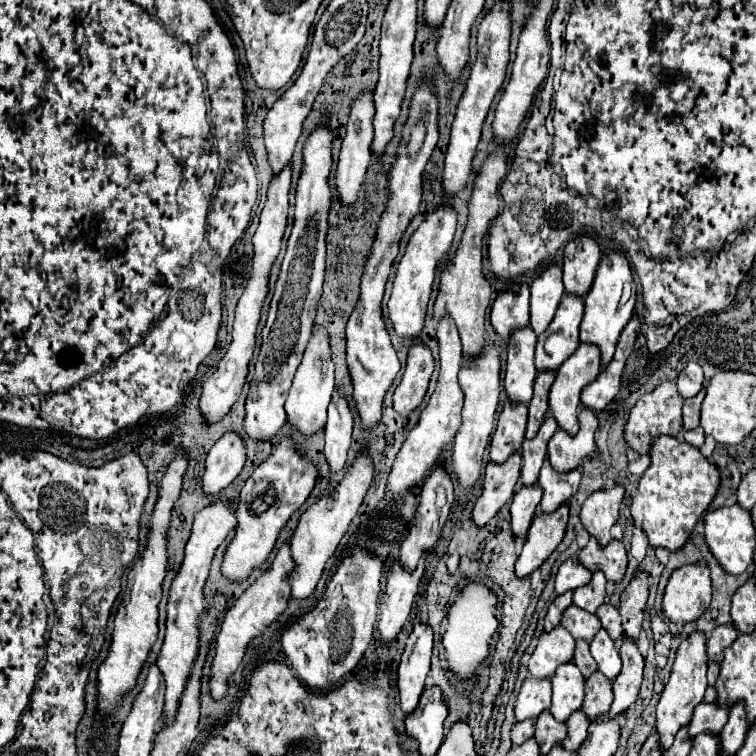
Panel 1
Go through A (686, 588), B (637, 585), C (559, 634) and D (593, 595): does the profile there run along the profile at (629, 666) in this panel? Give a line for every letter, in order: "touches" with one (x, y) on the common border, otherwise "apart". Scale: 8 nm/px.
A: apart
B: touches (629, 638)
C: apart
D: apart

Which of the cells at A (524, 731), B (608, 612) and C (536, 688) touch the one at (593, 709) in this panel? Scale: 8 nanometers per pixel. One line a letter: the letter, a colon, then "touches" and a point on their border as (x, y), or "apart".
A: apart
B: apart
C: apart

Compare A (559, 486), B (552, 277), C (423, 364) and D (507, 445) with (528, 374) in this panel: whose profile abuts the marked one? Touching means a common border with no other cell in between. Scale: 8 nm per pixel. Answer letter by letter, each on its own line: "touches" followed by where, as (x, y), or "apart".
A: apart
B: touches (533, 330)
C: apart
D: touches (516, 403)

